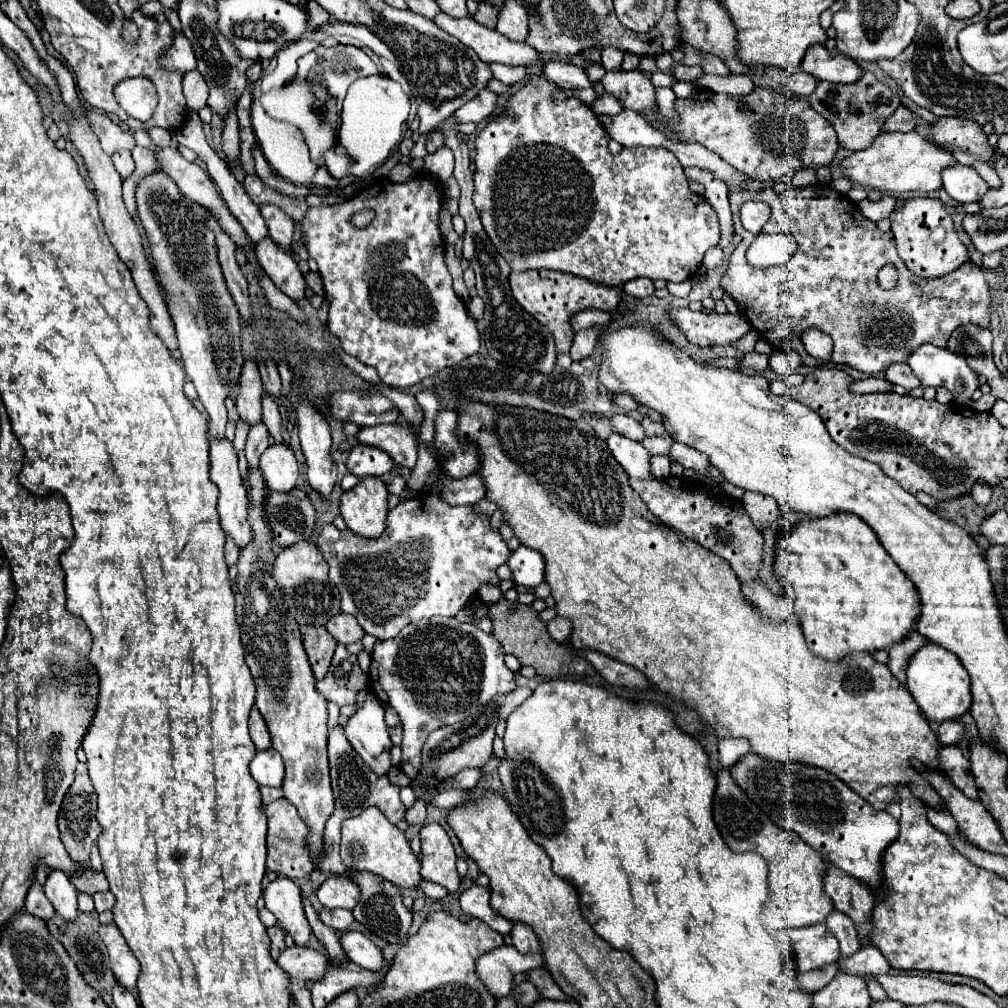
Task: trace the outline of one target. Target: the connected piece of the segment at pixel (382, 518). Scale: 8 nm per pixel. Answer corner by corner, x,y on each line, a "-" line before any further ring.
379,477
361,479
351,491
345,491
341,495
339,507
341,507
341,517
343,517
345,525
353,533
357,533
361,537
377,537
377,535
381,535
385,531
385,527
387,527
387,513
389,513
387,495
389,495
387,487

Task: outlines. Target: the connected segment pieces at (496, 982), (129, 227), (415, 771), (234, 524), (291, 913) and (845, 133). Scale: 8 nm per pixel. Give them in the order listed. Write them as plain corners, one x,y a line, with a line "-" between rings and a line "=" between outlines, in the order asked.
511,945
497,947
495,951
485,953
477,961
477,973
481,981
495,993
497,999
511,995
513,977
517,973
527,973
543,965
541,953
519,953
=
67,107
65,111
65,121
69,125
69,139
73,143
73,147
77,149
79,157
83,159
85,167
87,167
87,173
95,185
95,197
97,197
97,203
99,203
99,215
103,219
103,225
107,229
107,235
119,255
119,259
125,261
125,265
129,267
131,271
131,277
133,277
133,283
139,291
139,295
143,297
143,301
147,303
151,315
151,329
161,337
161,341
167,345
167,349
171,353
175,353
179,347
177,347
177,337
175,337
175,327
173,327
173,321
171,321
171,315
167,311
167,305
159,293
159,287
157,287
157,281
155,281
155,275
153,275
153,267
145,255
145,249
143,249
143,241
141,241
141,233
137,229
137,225
133,223
131,215
127,213
125,209
125,203
121,199
121,177
119,173
115,171
113,163
111,163
111,157
101,149
101,143
97,139
97,135
93,133
91,125
89,125
89,119
87,119
87,113
81,109
81,111
71,111
=
431,617
423,621
415,621
407,625
399,635
393,639
377,641
371,653
371,673
369,673
369,687
379,697
383,705
395,707
403,727
403,757
401,769
411,779
419,777
421,773
421,747
427,741
429,733
439,727
453,725
457,721
467,719
471,713
477,713
487,701
495,695
507,693
515,689
515,673
505,665
505,653
501,645
477,625
459,623
455,617
=
209,437
209,457
211,457
209,475
211,475
211,481
219,487
219,507
217,507
217,511
219,511
219,517
221,517
221,527
239,547
245,547
251,541
251,527
247,523
249,501
247,501
247,489
243,487
243,479
241,479
239,469
237,469
237,453
233,449
233,443
227,441
225,437
223,439
=
277,877
263,891
263,899
265,907
277,917
279,925
295,939
295,943
307,945
311,927
305,919
301,887
287,877
=
865,71
855,85
835,85
819,81
817,89
809,95
809,103
817,113
823,113
823,117
831,121
841,147
849,151
861,151
867,149
879,135
883,121
891,117
895,109
901,105
901,97
895,95
891,87
879,81
873,73

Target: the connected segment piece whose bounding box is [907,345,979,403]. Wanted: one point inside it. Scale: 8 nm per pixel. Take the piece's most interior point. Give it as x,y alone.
936,367

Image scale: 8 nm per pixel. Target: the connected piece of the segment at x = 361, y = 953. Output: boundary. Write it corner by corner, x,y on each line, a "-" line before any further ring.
347,931
341,937
341,945
347,951
349,961
357,963
363,969
371,969
371,971
381,971
385,965
383,953
377,945
373,945
373,941
369,937
365,937
359,931

